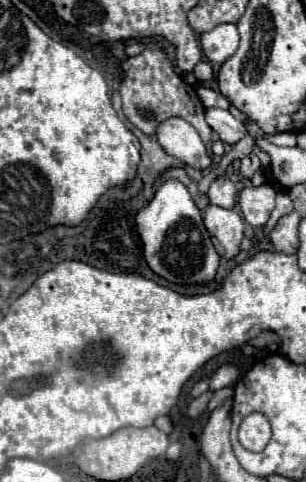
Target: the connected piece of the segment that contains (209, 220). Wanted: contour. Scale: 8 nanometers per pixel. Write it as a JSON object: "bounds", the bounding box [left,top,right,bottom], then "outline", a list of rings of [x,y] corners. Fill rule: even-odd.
{"bounds":[204,206,244,260],"outline":[[[208,206],[204,212],[204,224],[216,246],[216,252],[232,260],[240,252],[240,240],[244,238],[244,224],[236,210],[220,206]]]}

